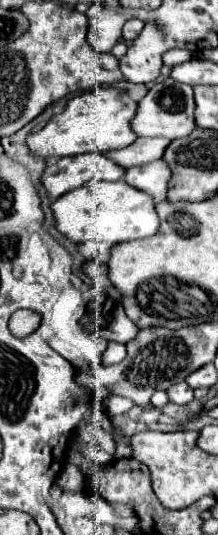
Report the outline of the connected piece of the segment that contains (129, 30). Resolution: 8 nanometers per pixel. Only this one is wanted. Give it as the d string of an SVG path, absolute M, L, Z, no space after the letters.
M129 20L125 26L122 28L122 39L125 42L131 42L131 40L135 40L137 36L139 36L139 32L143 30L143 22L141 20Z

